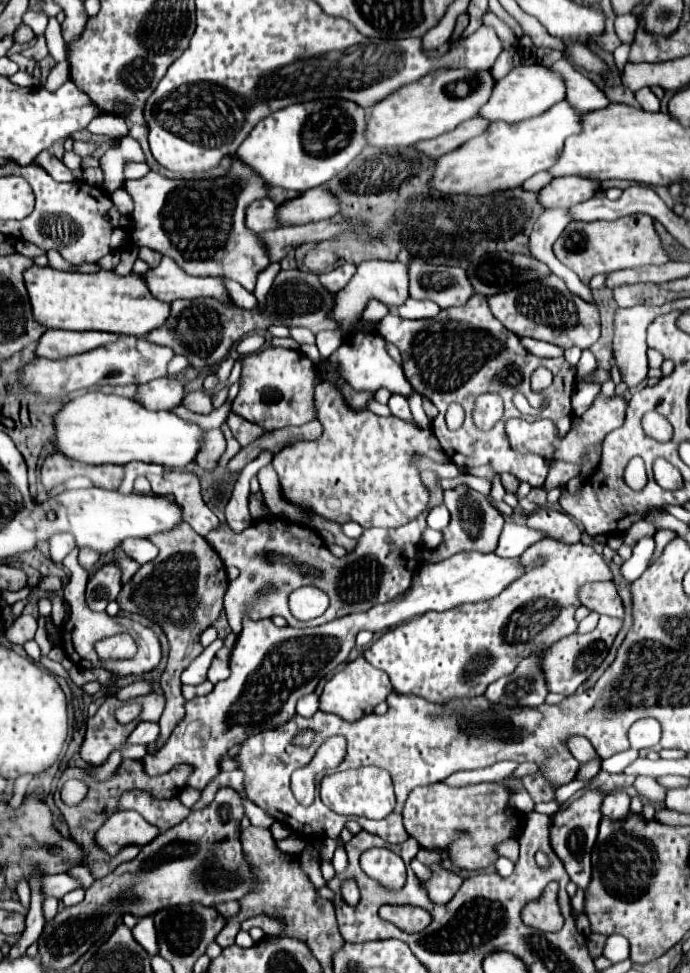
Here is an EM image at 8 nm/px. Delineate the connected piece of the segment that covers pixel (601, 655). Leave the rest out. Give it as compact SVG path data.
M601 616L599 624L593 632L571 634L571 636L551 644L549 650L545 650L545 654L543 654L543 672L545 672L549 692L559 692L559 694L571 696L593 674L593 670L605 660L605 656L611 650L613 640L615 640L617 632L621 630L621 626L623 626L623 622L619 618Z

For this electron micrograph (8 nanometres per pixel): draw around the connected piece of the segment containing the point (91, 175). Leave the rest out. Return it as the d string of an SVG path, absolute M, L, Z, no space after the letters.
M85 168L83 180L89 182L91 186L103 186L103 170L101 168Z

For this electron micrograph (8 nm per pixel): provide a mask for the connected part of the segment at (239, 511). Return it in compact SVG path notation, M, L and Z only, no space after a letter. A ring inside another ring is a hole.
M263 452L263 454L259 454L259 458L253 464L247 464L241 470L239 480L235 484L235 490L231 494L231 500L225 504L225 518L227 518L227 524L233 532L241 532L251 524L251 516L249 516L249 480L253 476L257 476L261 466L267 466L269 462L271 462L271 454Z

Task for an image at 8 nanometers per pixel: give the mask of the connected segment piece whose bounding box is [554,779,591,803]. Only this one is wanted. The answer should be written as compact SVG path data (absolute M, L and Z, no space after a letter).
M574 779L570 783L562 785L557 789L554 800L556 802L565 803L570 799L570 796L574 795L578 790L588 788L590 783L591 780L583 781Z

